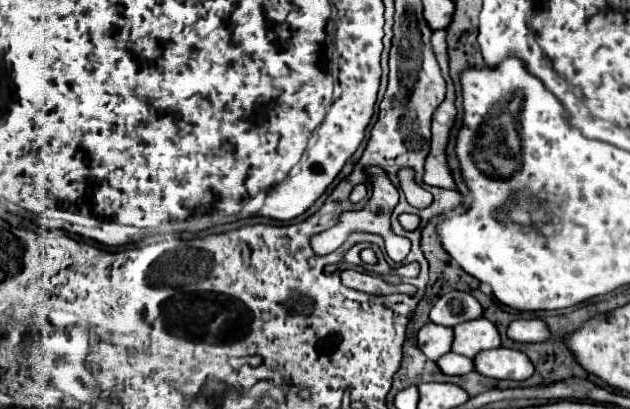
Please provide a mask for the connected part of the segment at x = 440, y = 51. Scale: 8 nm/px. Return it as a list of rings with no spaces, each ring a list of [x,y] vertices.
[[[437,30],[437,32],[433,32],[433,38],[431,38],[431,44],[433,44],[433,50],[435,50],[435,58],[437,58],[437,62],[439,62],[439,68],[443,70],[443,72],[449,72],[449,68],[447,68],[447,64],[449,64],[449,60],[447,60],[447,42],[445,42],[445,30]]]

